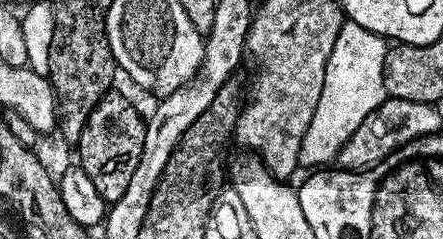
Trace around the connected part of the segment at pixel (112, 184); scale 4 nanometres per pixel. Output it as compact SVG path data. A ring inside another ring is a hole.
M110 90L99 103L93 106L87 122L83 126L81 139L76 141L75 148L81 151L79 166L95 182L95 190L105 199L106 205L112 206L116 200L123 198L127 186L131 182L131 174L135 174L135 166L139 166L139 154L143 154L143 138L145 137L146 117L137 113L137 108L118 90Z

